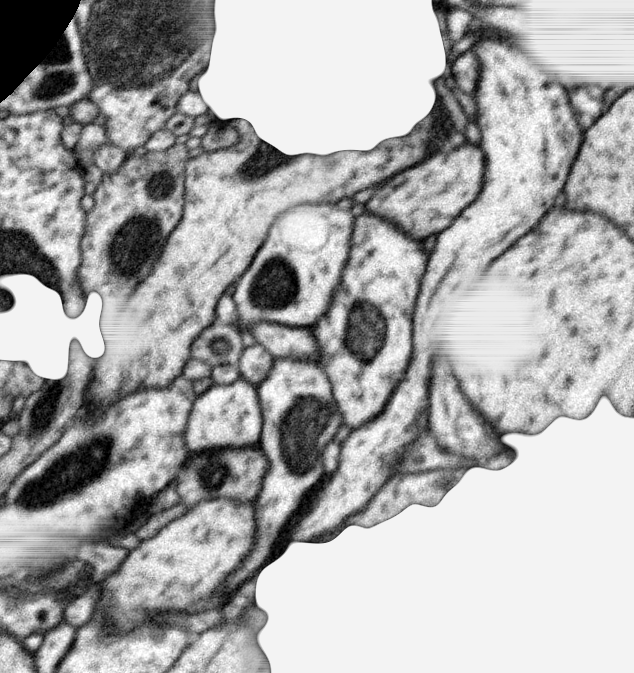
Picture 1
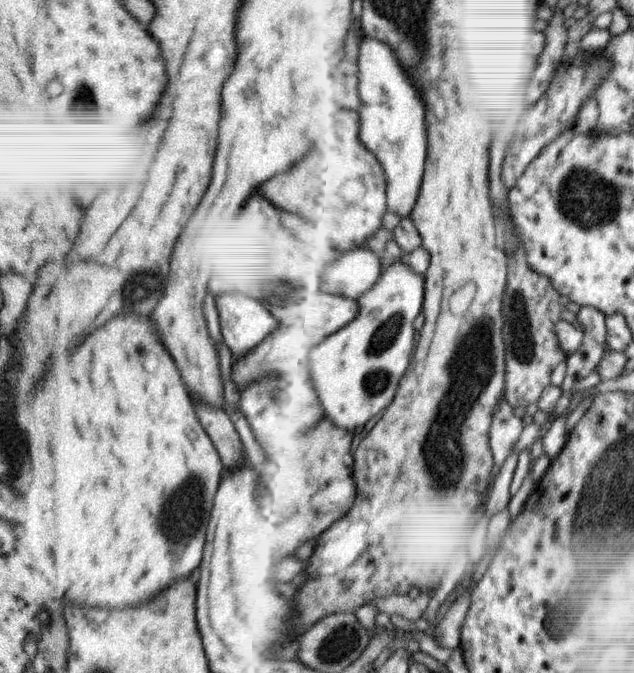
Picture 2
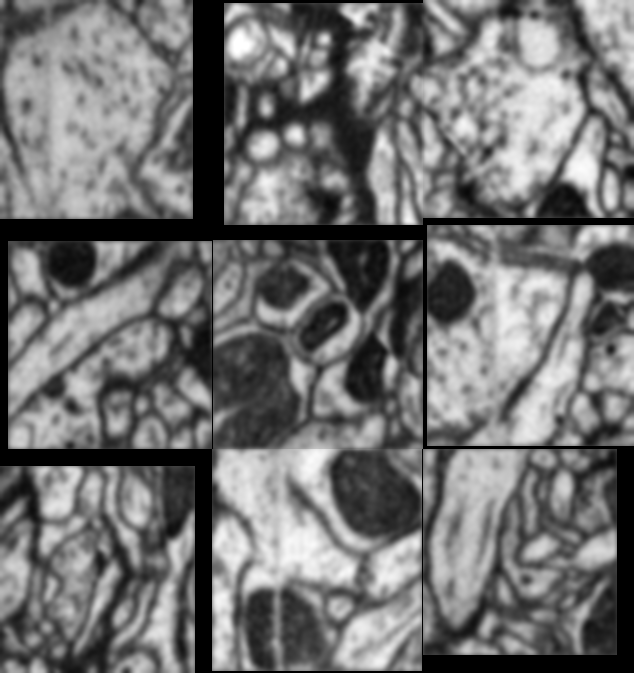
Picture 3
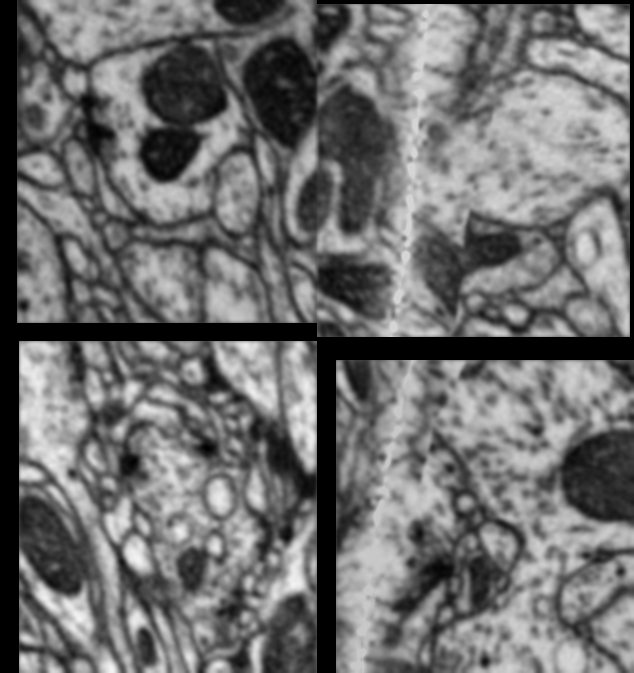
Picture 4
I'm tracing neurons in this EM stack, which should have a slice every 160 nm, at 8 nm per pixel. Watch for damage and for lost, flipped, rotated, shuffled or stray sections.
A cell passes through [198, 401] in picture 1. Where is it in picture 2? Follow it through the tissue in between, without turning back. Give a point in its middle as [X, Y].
[349, 196]

